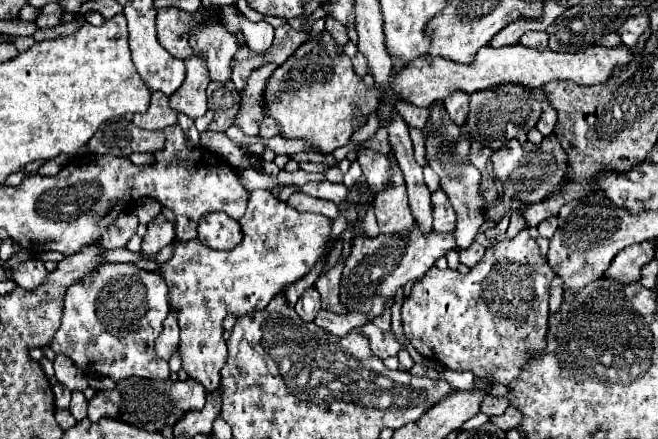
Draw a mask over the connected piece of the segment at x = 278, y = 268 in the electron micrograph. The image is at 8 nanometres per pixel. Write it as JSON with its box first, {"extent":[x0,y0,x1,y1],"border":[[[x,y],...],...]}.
{"extent":[158,190,332,392],"border":[[[254,190],[250,192],[248,208],[246,214],[238,220],[242,224],[242,242],[228,252],[216,252],[212,248],[202,248],[198,240],[188,240],[180,242],[174,240],[174,254],[168,262],[160,264],[158,274],[164,278],[168,284],[168,302],[170,310],[176,312],[178,316],[178,326],[180,326],[180,358],[182,358],[182,368],[186,374],[202,384],[208,392],[214,392],[220,384],[220,370],[228,360],[228,348],[222,338],[224,334],[224,318],[228,314],[234,316],[246,316],[254,310],[264,310],[268,302],[284,292],[286,286],[294,284],[302,276],[310,272],[314,262],[322,258],[324,254],[330,252],[332,242],[328,240],[328,230],[332,228],[330,218],[322,214],[312,214],[312,212],[298,212],[290,208],[286,202],[280,202],[278,198],[272,196],[268,190]]]}

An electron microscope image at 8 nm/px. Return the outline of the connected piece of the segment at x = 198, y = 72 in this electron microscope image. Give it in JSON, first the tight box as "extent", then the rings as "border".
{"extent":[170,56,208,120],"border":[[[190,56],[186,60],[186,80],[184,84],[170,96],[170,108],[178,114],[186,114],[192,120],[206,114],[206,88],[208,88],[208,72],[204,72],[204,60],[196,60]]]}

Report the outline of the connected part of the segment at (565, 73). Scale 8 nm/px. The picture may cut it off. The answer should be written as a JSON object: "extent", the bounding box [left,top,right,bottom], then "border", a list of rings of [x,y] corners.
{"extent":[388,44,632,106],"border":[[[522,44],[514,46],[502,46],[492,48],[484,46],[476,54],[476,60],[472,64],[456,64],[450,60],[428,60],[428,58],[416,58],[394,76],[394,80],[388,86],[388,94],[398,96],[402,100],[408,100],[414,106],[428,106],[432,100],[444,100],[448,92],[462,90],[466,94],[474,94],[484,88],[494,88],[498,84],[526,84],[528,88],[540,88],[552,80],[572,80],[576,84],[592,86],[592,84],[604,84],[608,76],[612,74],[614,66],[624,66],[628,60],[632,60],[632,48],[620,44],[616,48],[602,48],[602,46],[590,46],[586,50],[578,52],[554,52],[550,48],[536,50],[526,48]]]}

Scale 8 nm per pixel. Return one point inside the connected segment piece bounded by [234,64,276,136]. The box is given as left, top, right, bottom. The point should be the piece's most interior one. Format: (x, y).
(250, 116)

